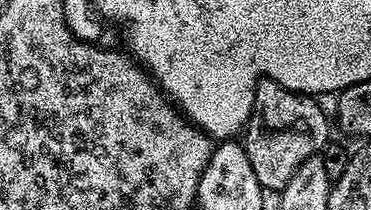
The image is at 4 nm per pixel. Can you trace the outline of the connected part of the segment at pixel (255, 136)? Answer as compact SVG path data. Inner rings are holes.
M271 79L259 80L255 102L251 104L251 120L247 122L241 142L263 189L282 192L299 166L307 159L316 158L332 138L327 115L315 103L318 102L314 98L285 89Z

